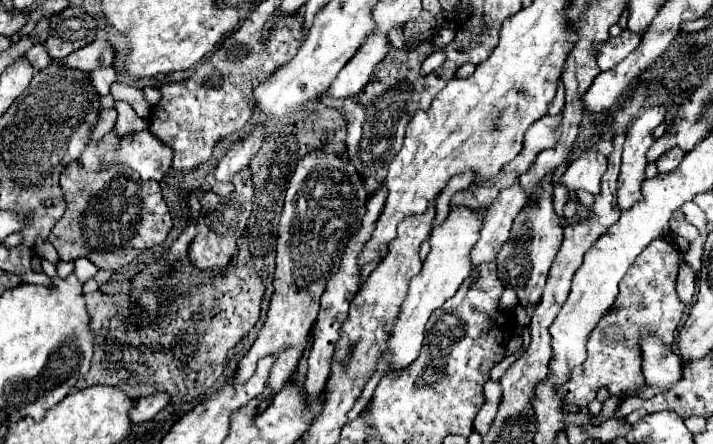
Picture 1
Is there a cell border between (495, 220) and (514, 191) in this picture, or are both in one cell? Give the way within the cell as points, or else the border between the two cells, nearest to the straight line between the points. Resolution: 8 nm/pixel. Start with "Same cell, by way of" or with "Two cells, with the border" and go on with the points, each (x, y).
Same cell, by way of (504, 206)

